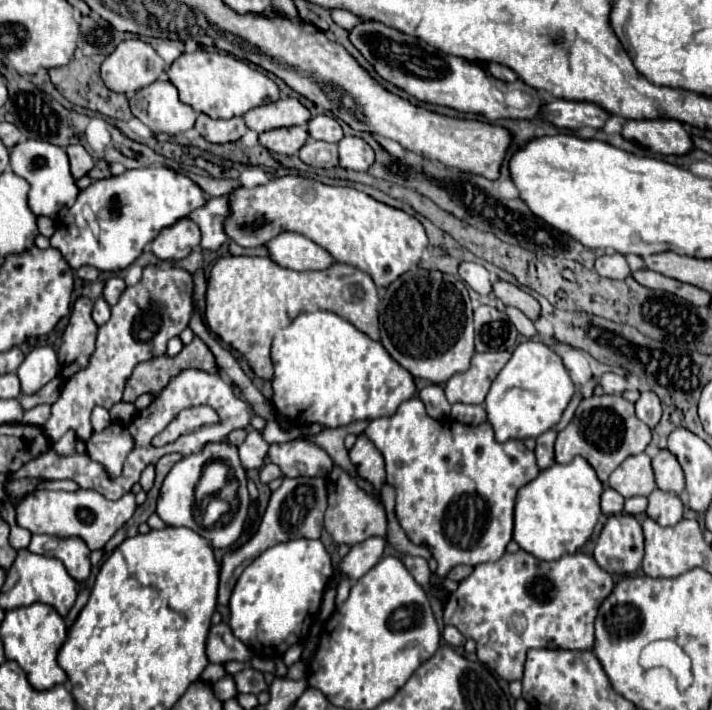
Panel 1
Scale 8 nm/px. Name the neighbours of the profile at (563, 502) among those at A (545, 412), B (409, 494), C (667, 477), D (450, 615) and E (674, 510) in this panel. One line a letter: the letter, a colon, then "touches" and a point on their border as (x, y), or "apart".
A: apart
B: touches (515, 500)
C: apart
D: touches (545, 560)
E: apart

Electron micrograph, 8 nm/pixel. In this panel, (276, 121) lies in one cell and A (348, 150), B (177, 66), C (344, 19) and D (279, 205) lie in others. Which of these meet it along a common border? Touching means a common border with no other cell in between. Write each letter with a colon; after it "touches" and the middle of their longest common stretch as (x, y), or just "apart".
A: apart
B: touches (260, 105)
C: apart
D: apart

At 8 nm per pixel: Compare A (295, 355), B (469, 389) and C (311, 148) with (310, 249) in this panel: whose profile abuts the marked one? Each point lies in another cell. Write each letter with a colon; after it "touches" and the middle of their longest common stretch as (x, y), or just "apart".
A: apart
B: apart
C: apart

